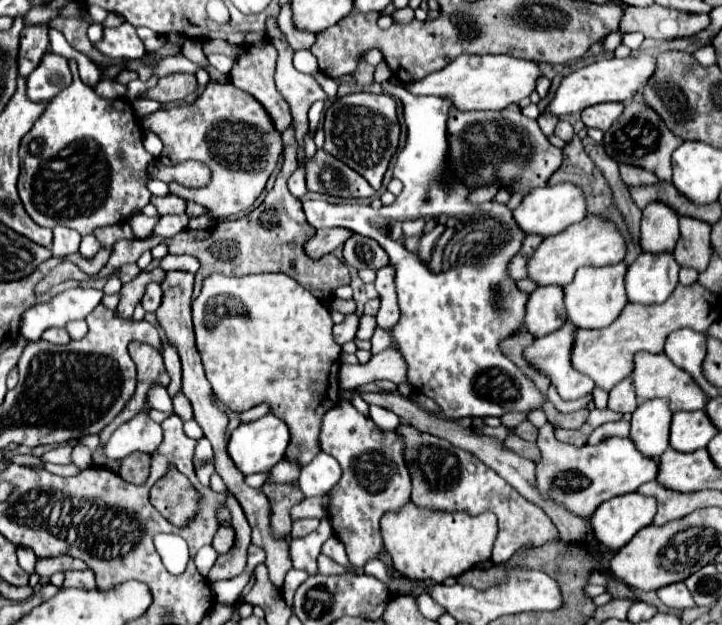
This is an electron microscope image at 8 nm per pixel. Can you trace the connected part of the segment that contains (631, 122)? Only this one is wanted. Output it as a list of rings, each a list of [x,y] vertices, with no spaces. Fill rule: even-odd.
[[[627,102],[623,116],[605,132],[603,146],[607,156],[615,156],[619,164],[631,164],[639,166],[659,178],[659,182],[671,182],[671,154],[675,148],[679,148],[683,140],[677,136],[671,136],[663,120],[651,112],[643,102]]]

